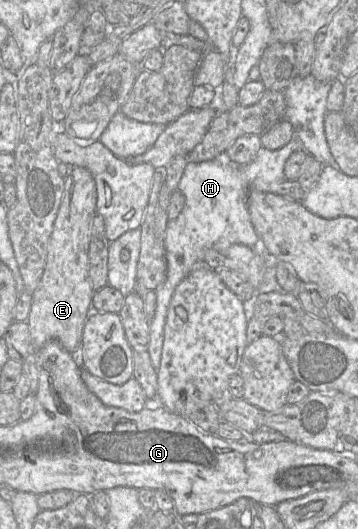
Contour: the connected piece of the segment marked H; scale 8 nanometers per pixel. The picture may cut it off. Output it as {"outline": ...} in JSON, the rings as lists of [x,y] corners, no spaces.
{"outline":[[[293,131],[292,139],[284,147],[278,150],[261,147],[256,159],[247,165],[230,163],[225,157],[200,163],[190,161],[187,163],[178,185],[178,189],[185,196],[185,206],[175,220],[168,221],[165,233],[167,277],[155,290],[157,304],[150,323],[148,352],[156,370],[161,365],[165,323],[176,287],[194,268],[205,266],[201,265],[205,251],[220,240],[260,248],[259,237],[254,230],[247,206],[248,194],[253,189],[276,193],[285,180],[285,162],[298,150],[303,150],[303,143]]]}

